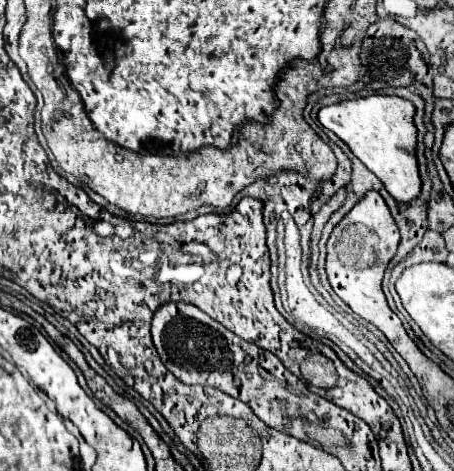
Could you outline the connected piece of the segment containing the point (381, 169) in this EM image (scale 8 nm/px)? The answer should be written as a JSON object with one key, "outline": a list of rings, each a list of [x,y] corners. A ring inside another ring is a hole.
{"outline":[[[371,95],[321,107],[319,123],[325,129],[333,131],[351,149],[351,153],[383,181],[385,189],[393,195],[395,201],[411,201],[421,191],[415,159],[417,129],[413,125],[413,115],[415,107],[411,101],[405,101],[401,97]]]}

